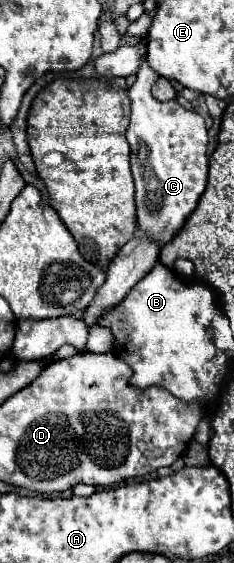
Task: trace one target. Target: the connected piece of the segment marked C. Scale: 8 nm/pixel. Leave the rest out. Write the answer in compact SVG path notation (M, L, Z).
M145 56L137 70L135 84L127 90L131 100L131 122L127 140L131 144L131 172L135 178L137 226L147 230L157 242L169 242L195 210L207 186L207 128L195 110L185 110L177 100L159 102L151 96L151 86L159 74L149 70Z

